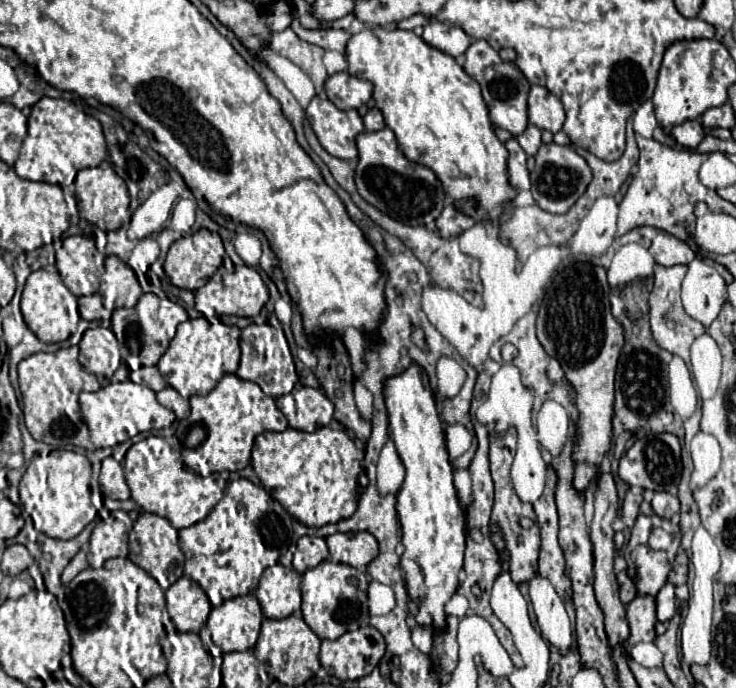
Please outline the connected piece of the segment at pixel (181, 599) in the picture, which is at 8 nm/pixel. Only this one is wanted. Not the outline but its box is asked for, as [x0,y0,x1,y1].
[165,577,211,633]

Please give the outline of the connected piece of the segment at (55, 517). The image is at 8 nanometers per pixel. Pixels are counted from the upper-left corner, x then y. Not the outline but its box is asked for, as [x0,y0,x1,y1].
[19,449,97,539]

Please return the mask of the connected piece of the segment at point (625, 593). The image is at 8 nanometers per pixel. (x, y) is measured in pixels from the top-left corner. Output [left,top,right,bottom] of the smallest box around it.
[617,569,637,605]

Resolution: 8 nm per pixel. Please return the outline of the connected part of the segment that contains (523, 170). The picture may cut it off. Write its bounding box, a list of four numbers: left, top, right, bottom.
[505,137,529,189]

